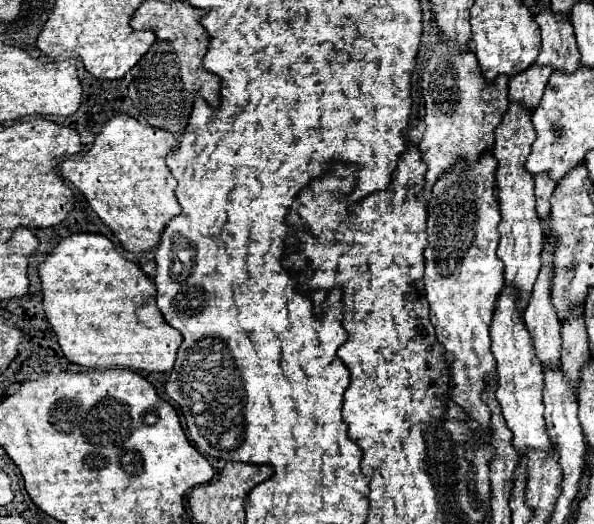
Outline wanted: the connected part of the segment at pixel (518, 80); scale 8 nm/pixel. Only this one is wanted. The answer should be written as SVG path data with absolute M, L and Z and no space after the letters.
M532 65L532 69L528 69L528 73L520 73L520 77L512 77L510 79L510 103L518 103L522 107L526 107L530 113L534 113L534 109L538 107L542 93L548 85L552 69L548 67L538 67Z

